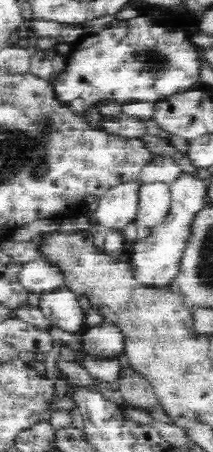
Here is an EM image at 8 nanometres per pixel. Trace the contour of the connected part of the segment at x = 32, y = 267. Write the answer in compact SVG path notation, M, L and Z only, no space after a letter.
M48 257L32 259L24 263L19 280L28 292L48 292L66 285L67 275L58 261Z

